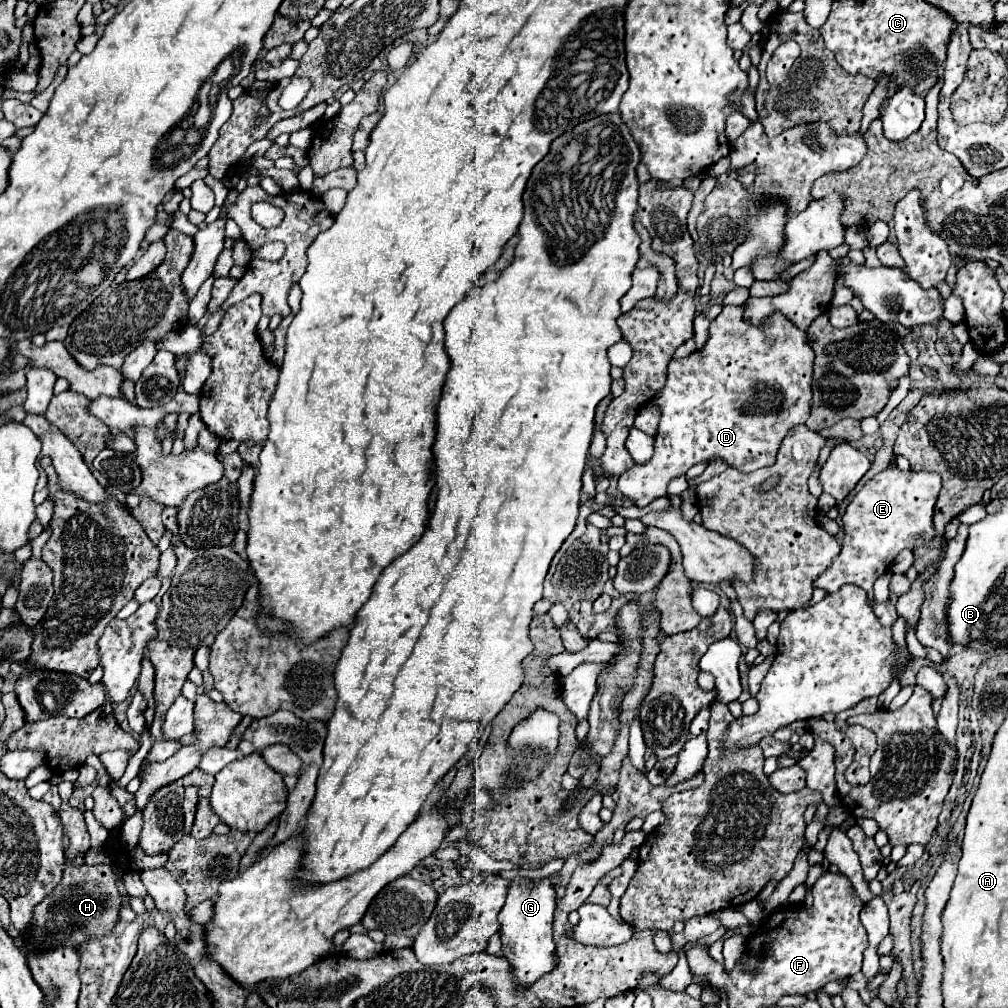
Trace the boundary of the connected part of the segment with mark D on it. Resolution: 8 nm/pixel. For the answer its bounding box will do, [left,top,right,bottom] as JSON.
[618,304,814,506]

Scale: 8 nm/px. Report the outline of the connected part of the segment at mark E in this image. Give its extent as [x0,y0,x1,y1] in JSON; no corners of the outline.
[814,464,940,592]

